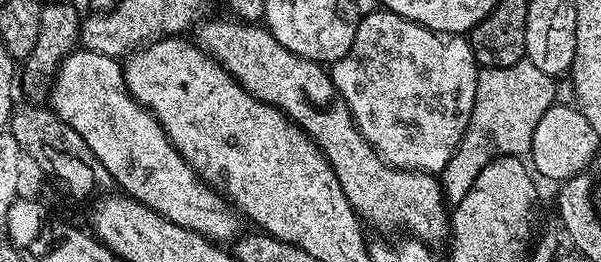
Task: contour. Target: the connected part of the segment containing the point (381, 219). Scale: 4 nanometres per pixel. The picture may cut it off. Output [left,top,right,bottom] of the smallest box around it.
[193,18,451,244]

